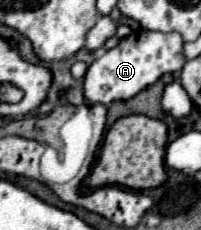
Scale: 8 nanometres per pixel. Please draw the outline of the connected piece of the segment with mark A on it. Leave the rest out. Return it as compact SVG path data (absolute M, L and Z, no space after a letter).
M133 31L129 37L121 39L117 47L109 49L103 57L93 61L93 65L85 73L85 99L87 103L103 103L125 101L153 85L161 75L181 71L185 65L183 57L183 37L179 33L153 33L153 31Z

